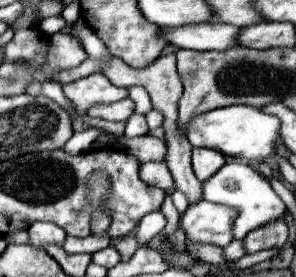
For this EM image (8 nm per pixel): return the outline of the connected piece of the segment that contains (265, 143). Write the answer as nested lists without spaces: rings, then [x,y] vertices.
[[[226,106],[204,112],[196,116],[186,130],[186,138],[192,146],[204,146],[222,152],[224,156],[236,156],[244,162],[260,162],[276,152],[276,144],[280,138],[280,118],[266,114],[254,106]]]

